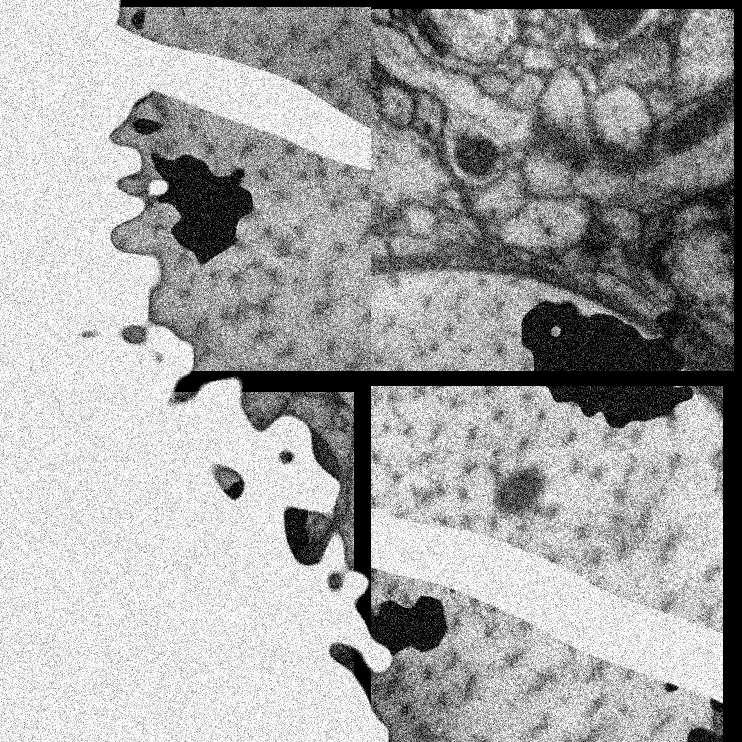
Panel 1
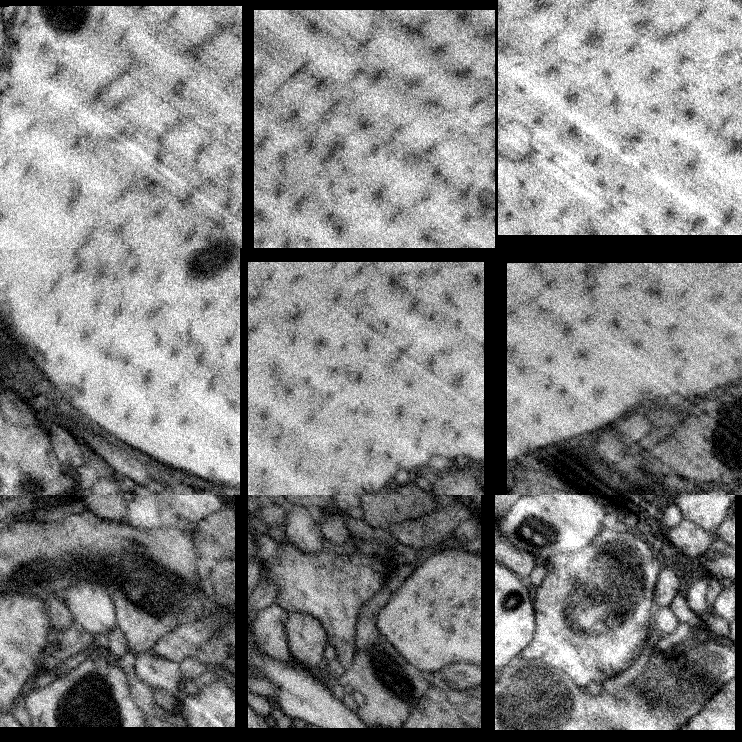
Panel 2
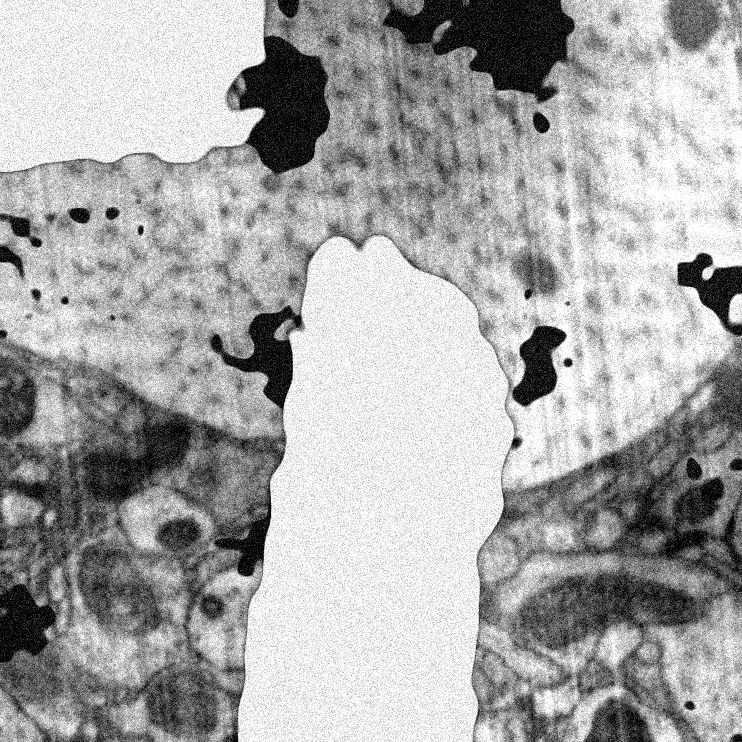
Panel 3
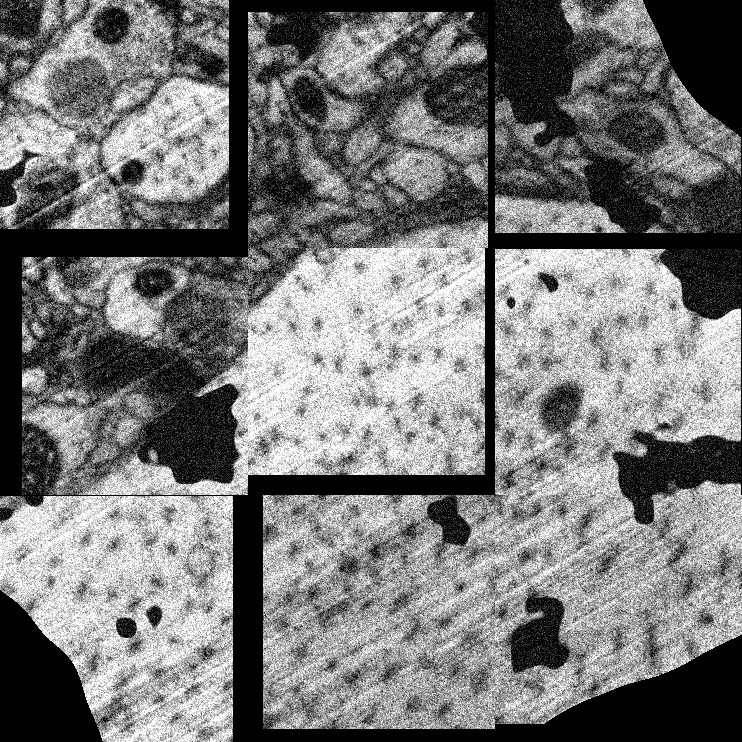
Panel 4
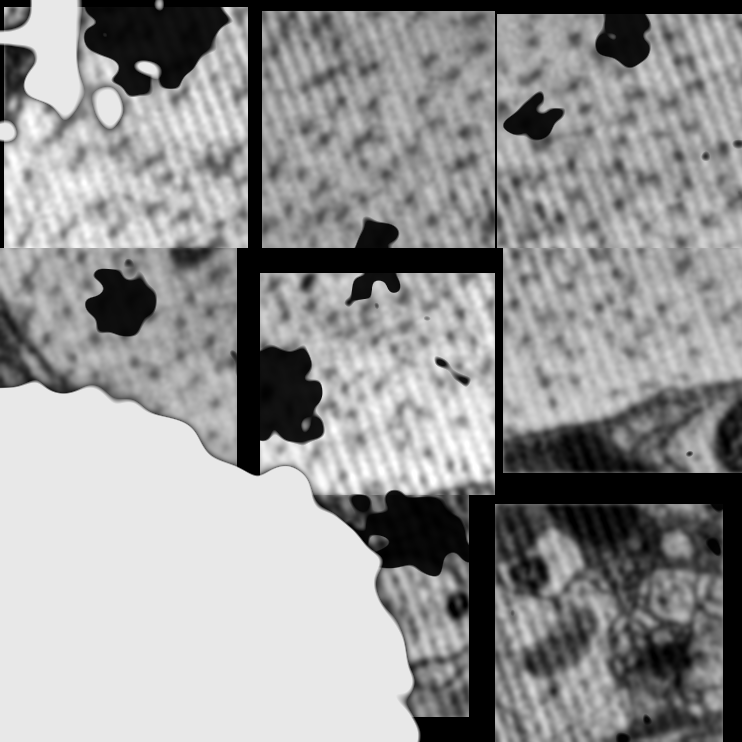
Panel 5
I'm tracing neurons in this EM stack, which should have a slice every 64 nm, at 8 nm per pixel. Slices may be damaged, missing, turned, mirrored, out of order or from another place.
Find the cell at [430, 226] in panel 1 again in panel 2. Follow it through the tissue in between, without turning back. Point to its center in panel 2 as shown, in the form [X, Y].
[302, 531]

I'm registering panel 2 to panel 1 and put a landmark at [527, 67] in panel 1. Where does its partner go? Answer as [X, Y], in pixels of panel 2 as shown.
[173, 665]

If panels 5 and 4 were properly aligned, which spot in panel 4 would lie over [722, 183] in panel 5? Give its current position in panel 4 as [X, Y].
[132, 710]

